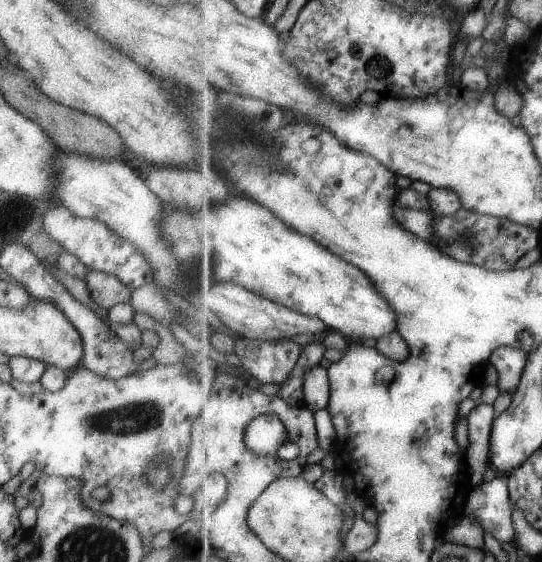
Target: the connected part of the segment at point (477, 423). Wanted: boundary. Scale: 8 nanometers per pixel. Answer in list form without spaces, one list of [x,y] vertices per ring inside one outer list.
[[[480,403],[468,415],[470,445],[468,463],[471,465],[474,486],[485,482],[485,474],[491,467],[491,443],[498,410],[494,404]]]

